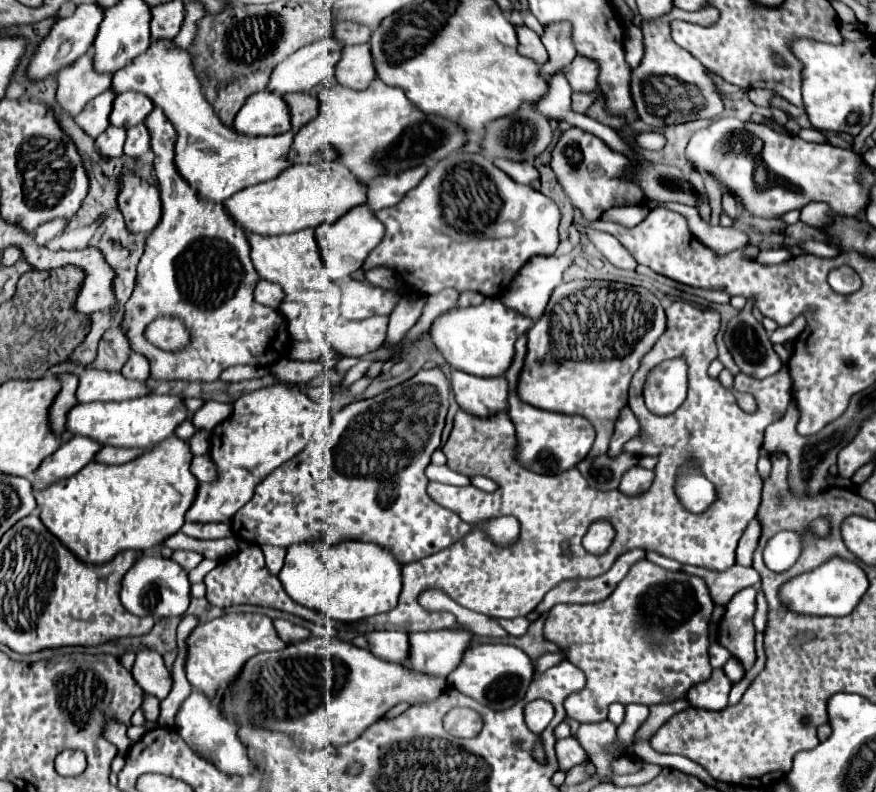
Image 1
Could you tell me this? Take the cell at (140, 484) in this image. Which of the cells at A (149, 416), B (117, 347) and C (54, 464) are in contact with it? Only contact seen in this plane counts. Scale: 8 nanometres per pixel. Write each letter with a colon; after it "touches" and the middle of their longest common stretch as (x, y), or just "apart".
A: touches (160, 441)
B: apart
C: touches (64, 477)

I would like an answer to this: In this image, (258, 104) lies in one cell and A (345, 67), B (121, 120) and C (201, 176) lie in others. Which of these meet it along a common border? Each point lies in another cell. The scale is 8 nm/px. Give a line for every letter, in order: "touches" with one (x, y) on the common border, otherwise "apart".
A: apart
B: apart
C: touches (258, 136)

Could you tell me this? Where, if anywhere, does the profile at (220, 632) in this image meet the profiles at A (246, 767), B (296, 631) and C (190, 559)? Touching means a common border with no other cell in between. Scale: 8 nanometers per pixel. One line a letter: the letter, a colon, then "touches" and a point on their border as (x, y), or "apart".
A: touches (204, 694)
B: touches (277, 633)
C: apart

